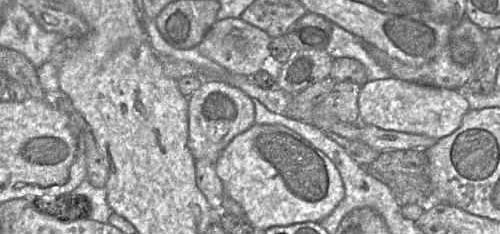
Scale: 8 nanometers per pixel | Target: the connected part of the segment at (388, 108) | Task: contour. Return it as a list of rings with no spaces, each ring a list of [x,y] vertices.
[[[391,77],[366,82],[361,87],[358,109],[362,124],[440,139],[459,128],[470,106],[467,99],[457,90],[426,86]]]

